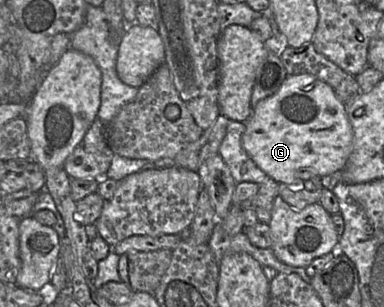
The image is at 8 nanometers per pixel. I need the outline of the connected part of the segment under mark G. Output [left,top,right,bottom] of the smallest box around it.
[243,75,353,185]

